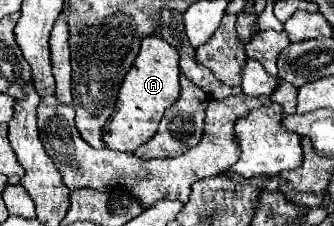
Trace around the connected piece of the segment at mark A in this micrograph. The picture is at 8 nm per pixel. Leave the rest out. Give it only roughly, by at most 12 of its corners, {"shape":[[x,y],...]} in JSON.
{"shape":[[146,36],[102,138],[134,152],[178,100],[178,50]]}

